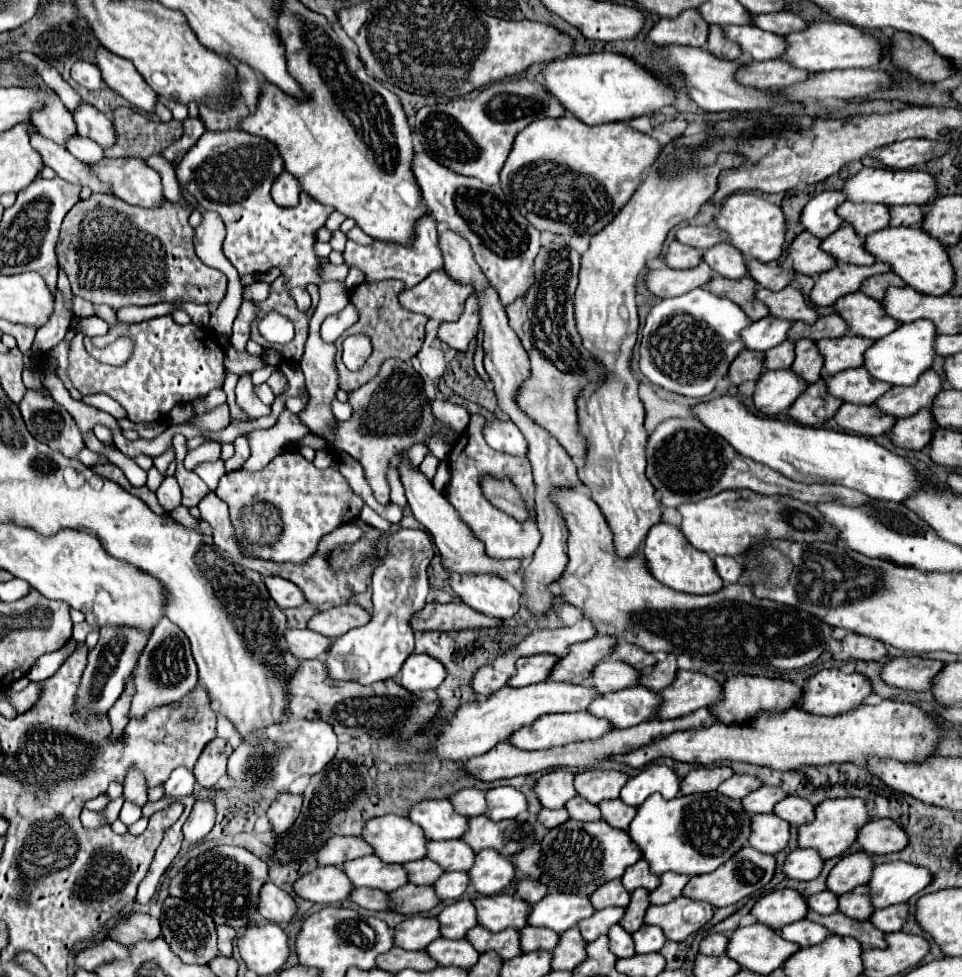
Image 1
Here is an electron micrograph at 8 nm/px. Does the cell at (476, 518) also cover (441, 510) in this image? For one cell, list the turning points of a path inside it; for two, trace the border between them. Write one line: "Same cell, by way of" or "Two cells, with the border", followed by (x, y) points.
Two cells, with the border (443, 493), (443, 496), (455, 507), (462, 521), (469, 525), (475, 536), (480, 538), (481, 542), (485, 545)

